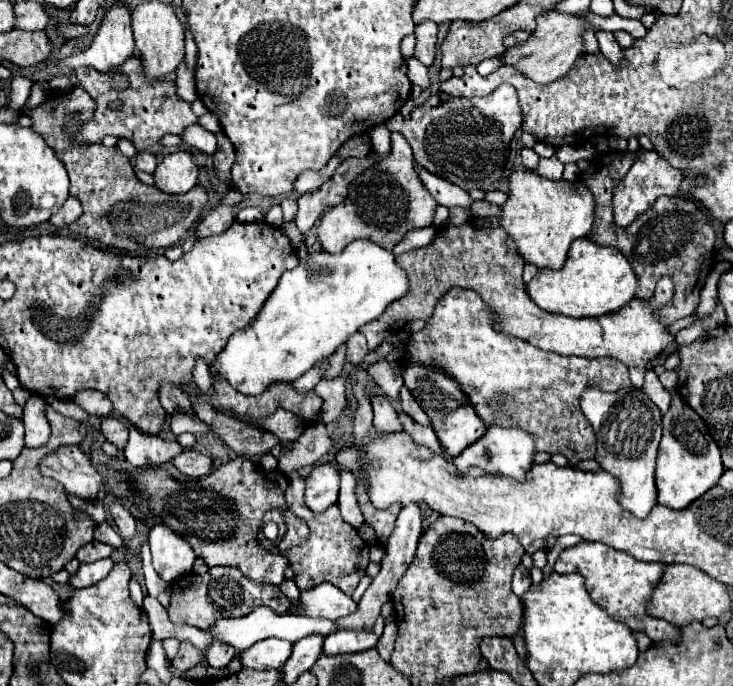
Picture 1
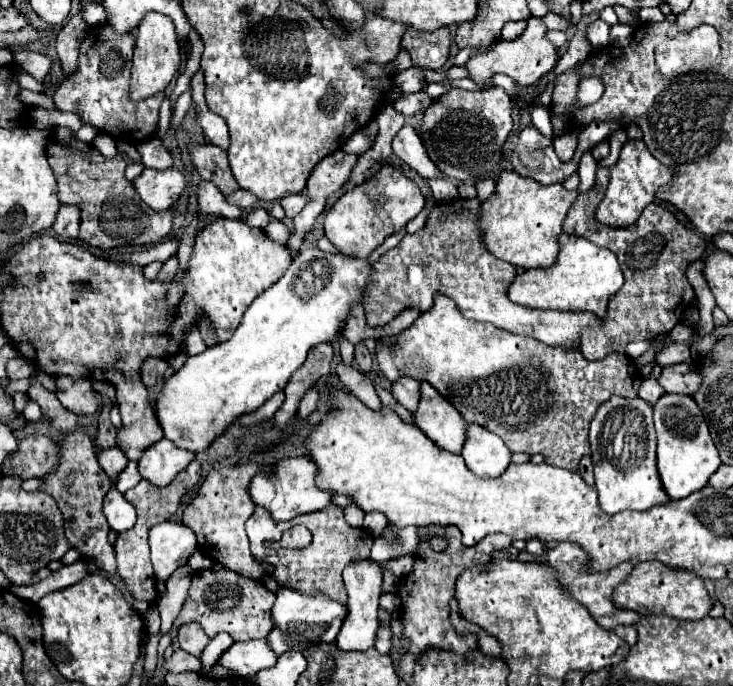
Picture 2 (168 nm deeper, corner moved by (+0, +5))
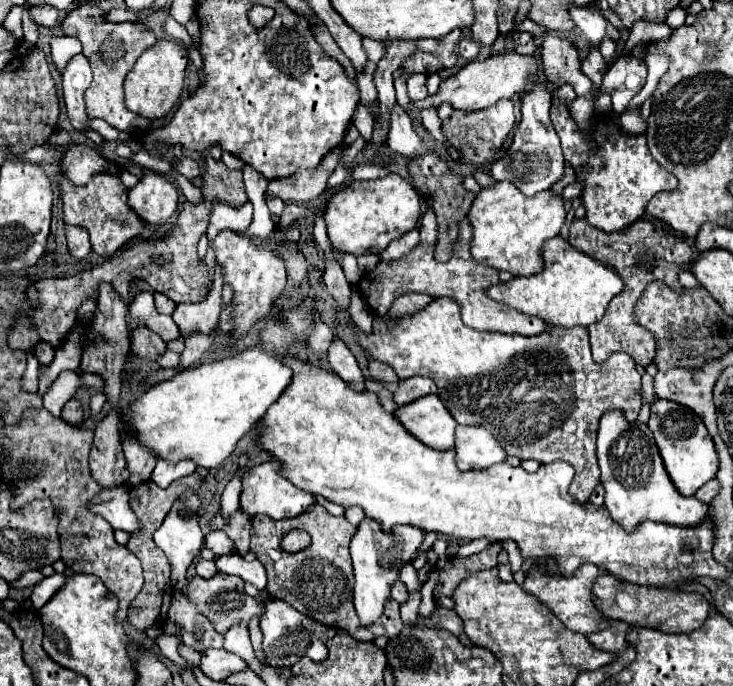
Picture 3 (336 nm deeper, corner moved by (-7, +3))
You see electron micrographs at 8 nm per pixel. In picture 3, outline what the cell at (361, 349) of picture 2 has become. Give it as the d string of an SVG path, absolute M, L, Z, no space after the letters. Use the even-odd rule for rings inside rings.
M379 360L369 362L369 374L377 382L397 382L397 374L393 372L393 368L385 362L379 362Z

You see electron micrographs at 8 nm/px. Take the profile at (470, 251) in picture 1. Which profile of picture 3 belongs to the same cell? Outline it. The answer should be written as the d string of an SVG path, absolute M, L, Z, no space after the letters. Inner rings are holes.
M429 208L423 214L421 220L421 240L419 244L405 256L401 256L399 260L391 260L391 262L379 262L375 266L373 272L365 272L361 282L359 282L359 290L363 294L363 300L369 304L371 312L377 316L383 316L391 302L403 294L409 292L419 292L419 294L429 294L431 298L439 298L439 296L451 296L453 300L457 300L459 308L461 308L461 316L463 322L475 330L491 330L491 332L503 332L503 334L521 334L521 336L537 336L543 332L551 332L555 326L543 322L537 316L529 316L523 314L503 302L495 302L491 300L485 290L489 286L499 284L499 270L479 264L473 260L471 256L471 236L473 236L473 228L469 218L465 216L459 222L459 236L453 244L453 256L447 264L437 264L433 258L435 246L437 246L437 220L435 220L435 212Z

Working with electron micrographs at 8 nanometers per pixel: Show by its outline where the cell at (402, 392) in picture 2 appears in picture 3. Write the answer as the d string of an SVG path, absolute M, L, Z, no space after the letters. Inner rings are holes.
M413 376L413 378L407 378L407 380L399 380L399 386L395 390L395 402L399 406L405 406L405 404L419 400L421 396L435 394L435 392L437 392L437 386L429 378Z

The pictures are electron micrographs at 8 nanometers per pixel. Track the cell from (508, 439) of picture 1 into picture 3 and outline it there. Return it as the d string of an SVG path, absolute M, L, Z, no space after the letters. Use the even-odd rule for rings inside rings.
M457 426L455 452L461 472L485 470L507 458L503 446L483 426Z

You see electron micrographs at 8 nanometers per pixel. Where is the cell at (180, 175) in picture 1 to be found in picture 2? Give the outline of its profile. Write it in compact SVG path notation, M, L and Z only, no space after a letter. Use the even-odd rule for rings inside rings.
M144 168L144 172L134 178L134 190L138 196L156 212L168 210L182 194L186 186L186 178L178 168L170 170L150 170Z

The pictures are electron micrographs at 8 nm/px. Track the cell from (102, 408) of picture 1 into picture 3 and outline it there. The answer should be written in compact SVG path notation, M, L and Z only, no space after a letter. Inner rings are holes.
M71 398L67 404L65 404L65 408L63 408L63 412L61 412L61 418L65 420L65 422L69 422L69 424L81 424L83 422L83 408L81 408L81 402L77 400L77 398Z

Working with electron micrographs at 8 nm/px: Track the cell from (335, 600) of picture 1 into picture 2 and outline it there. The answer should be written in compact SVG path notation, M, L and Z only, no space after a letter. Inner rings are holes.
M280 588L282 592L276 592L276 602L274 608L270 610L272 620L274 620L274 628L270 630L270 634L266 636L266 642L270 642L270 648L274 648L274 652L280 656L288 650L306 650L306 646L314 646L320 642L334 642L338 636L338 630L348 614L346 606L326 598L326 596L304 596L296 590L290 588Z

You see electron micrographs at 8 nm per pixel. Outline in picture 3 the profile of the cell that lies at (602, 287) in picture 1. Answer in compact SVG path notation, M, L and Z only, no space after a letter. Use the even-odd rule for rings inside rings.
M555 236L545 242L541 248L545 254L545 270L533 276L513 278L509 282L499 282L491 286L487 294L497 300L521 310L525 314L533 314L549 324L571 328L571 326L589 326L599 322L609 306L609 302L625 288L623 278L613 270L613 266L597 260L595 256L577 250L567 240Z

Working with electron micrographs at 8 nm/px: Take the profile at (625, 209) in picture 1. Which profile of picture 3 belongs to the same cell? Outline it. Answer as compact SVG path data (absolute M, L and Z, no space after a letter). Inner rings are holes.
M553 106L551 122L561 140L565 160L573 164L577 180L583 182L583 204L591 226L605 232L623 230L645 214L647 202L657 192L677 188L675 174L653 160L645 136L629 136L621 128L615 128L609 114L595 118L591 134L579 132L567 106Z

